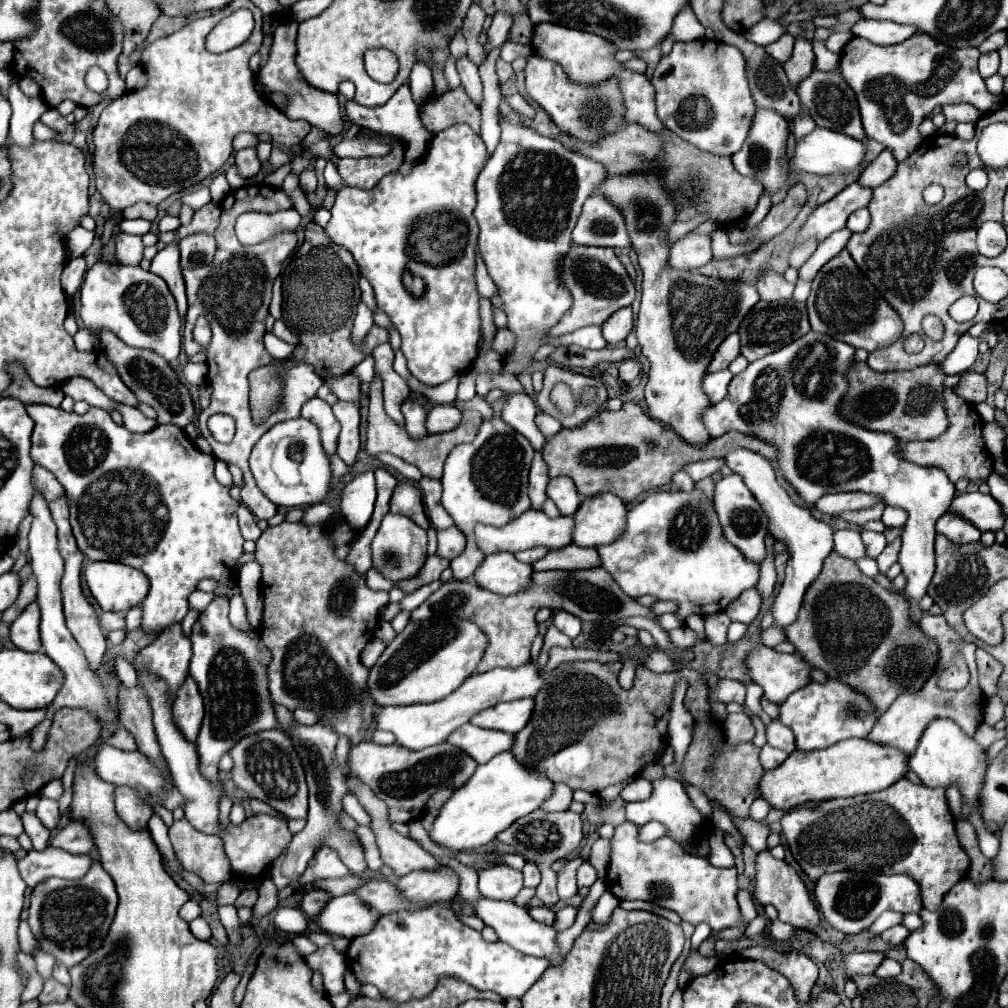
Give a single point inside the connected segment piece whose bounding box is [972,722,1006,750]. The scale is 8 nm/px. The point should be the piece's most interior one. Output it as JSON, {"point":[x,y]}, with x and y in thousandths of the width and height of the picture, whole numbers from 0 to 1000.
{"point":[977,729]}

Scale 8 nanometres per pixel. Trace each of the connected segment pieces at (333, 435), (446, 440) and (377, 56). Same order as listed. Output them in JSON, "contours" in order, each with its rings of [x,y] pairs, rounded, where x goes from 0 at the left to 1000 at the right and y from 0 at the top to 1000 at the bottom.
{"contours":[[[[308,395],[300,403],[300,413],[304,417],[312,419],[317,425],[321,446],[323,446],[325,452],[329,452],[333,448],[333,435],[335,435],[335,429],[337,429],[337,421],[329,411],[327,401],[323,401],[317,395]]],[[[371,373],[369,381],[367,381],[365,395],[367,395],[367,403],[365,403],[365,421],[363,421],[363,438],[361,438],[363,448],[369,450],[369,452],[375,450],[375,448],[387,448],[387,450],[399,454],[401,458],[411,460],[421,472],[427,472],[427,474],[437,474],[438,472],[438,460],[440,460],[442,452],[446,450],[446,446],[454,440],[468,438],[476,421],[478,421],[478,413],[472,407],[458,407],[458,417],[450,427],[444,427],[444,429],[438,429],[438,431],[429,431],[429,433],[413,437],[401,425],[393,423],[393,419],[381,409],[381,403],[379,403],[379,375]]],[[[365,50],[361,62],[363,62],[363,71],[375,81],[387,81],[395,71],[395,60],[385,50]]]]}

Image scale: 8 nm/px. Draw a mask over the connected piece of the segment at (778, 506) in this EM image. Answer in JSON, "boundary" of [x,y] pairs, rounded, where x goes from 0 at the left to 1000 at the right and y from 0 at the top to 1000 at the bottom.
{"boundary":[[[728,444],[718,452],[718,458],[728,470],[736,472],[738,480],[742,482],[746,492],[754,498],[754,502],[762,514],[764,530],[770,536],[778,538],[782,548],[784,548],[784,556],[780,562],[780,573],[776,577],[772,591],[768,593],[768,599],[766,599],[768,621],[778,623],[780,619],[786,619],[790,615],[800,583],[813,569],[815,556],[825,546],[825,524],[819,518],[810,516],[802,504],[794,504],[784,496],[780,486],[770,478],[768,464],[766,464],[766,458],[762,454],[754,452],[752,448],[742,448],[740,444]]]}

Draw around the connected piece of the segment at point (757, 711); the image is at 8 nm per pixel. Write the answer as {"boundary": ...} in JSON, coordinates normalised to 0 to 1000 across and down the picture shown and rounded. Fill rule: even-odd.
{"boundary":[[[746,677],[738,678],[740,681],[739,699],[751,710],[754,711],[758,718],[763,718],[766,713],[758,707],[755,700],[755,691],[757,685],[751,679]]]}

